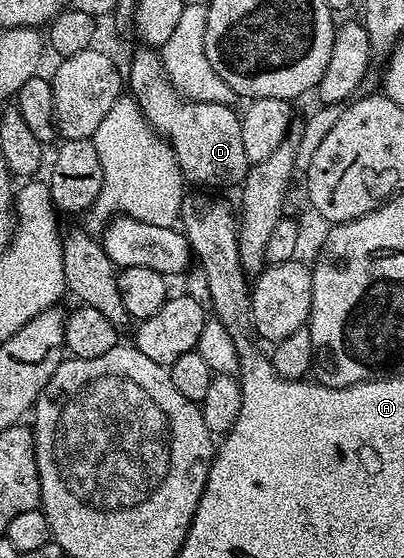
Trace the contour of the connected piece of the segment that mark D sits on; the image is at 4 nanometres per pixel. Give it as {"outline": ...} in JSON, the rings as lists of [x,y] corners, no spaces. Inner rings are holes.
{"outline":[[[141,47],[134,55],[129,73],[127,69],[127,89],[150,127],[171,147],[181,168],[181,176],[190,186],[205,191],[225,191],[221,189],[228,185],[240,186],[251,159],[247,151],[243,151],[241,119],[234,106],[190,101],[188,97],[182,97],[169,82],[158,50],[153,47]]]}

